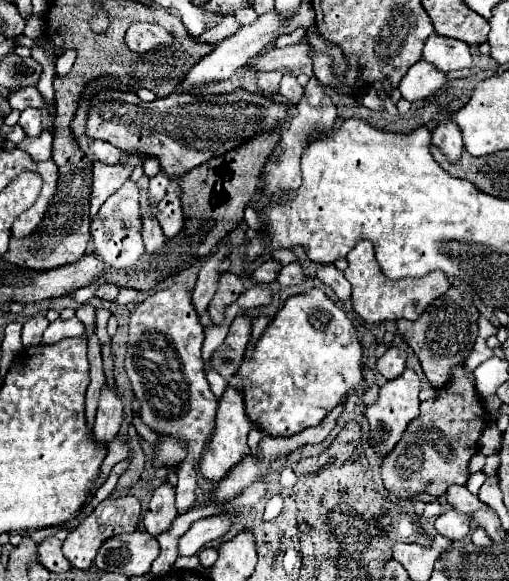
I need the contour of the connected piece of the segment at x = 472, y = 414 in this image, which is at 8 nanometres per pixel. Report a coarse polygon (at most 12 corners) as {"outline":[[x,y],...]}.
{"outline":[[463,365],[421,403],[381,479],[399,499],[465,485],[487,411]]}

